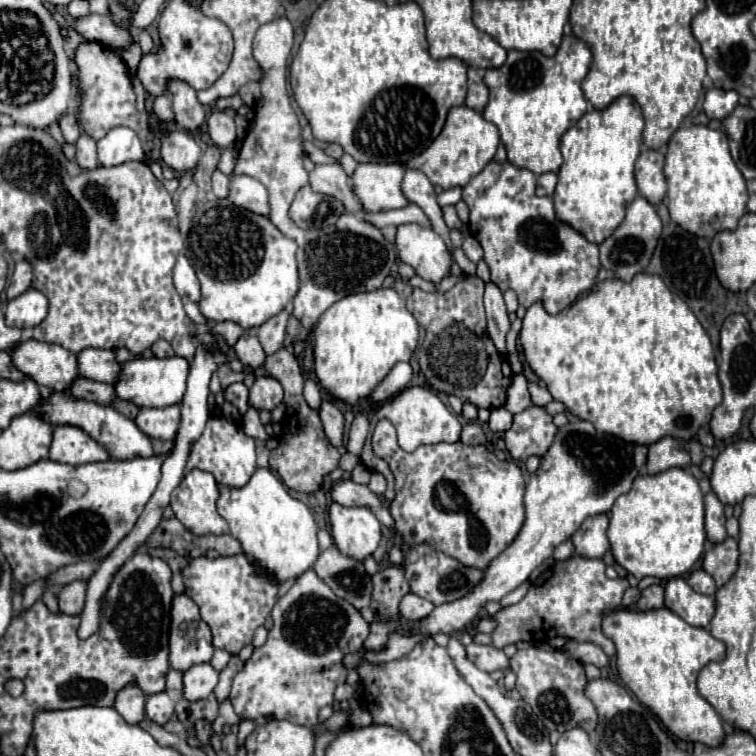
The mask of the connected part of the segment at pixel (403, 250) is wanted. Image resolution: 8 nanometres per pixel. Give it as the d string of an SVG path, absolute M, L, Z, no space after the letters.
M401 224L397 226L395 246L401 262L413 266L423 280L439 284L449 274L453 256L435 230L419 224Z

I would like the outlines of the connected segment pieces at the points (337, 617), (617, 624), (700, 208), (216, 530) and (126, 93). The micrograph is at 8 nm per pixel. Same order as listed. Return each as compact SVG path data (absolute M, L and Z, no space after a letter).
M313 570L301 574L295 584L279 596L271 618L273 628L269 630L267 642L255 648L253 656L235 676L229 698L241 720L265 724L273 718L315 728L319 724L317 712L335 702L333 692L349 674L343 658L363 646L369 636L369 624L359 610L335 596L325 582L319 582Z
M621 608L603 616L601 630L607 638L615 642L617 670L619 670L621 680L633 690L633 694L639 698L641 704L649 706L659 716L659 720L669 728L671 734L675 734L683 742L703 742L707 746L719 746L719 742L723 742L725 732L721 726L721 718L713 710L713 706L705 698L699 696L697 686L695 686L697 674L705 664L725 658L725 644L721 640L713 638L705 628L689 626L669 608L653 608L653 610L623 610Z
M709 126L679 128L667 148L667 206L671 220L683 230L713 238L721 230L733 230L739 218L747 212L747 184L729 154L727 136Z
M193 468L185 474L185 478L181 480L181 484L173 490L171 494L171 508L173 508L173 514L179 518L179 522L191 530L193 534L197 536L205 536L205 534L215 534L215 536L221 536L221 534L227 534L229 532L229 526L227 522L219 516L217 512L217 498L219 498L219 486L213 478L211 472L205 472L205 470L199 470L199 468Z
M83 42L77 46L73 62L77 64L77 72L79 72L77 86L81 88L79 124L93 140L103 138L103 134L107 134L107 130L115 126L127 126L135 130L143 140L149 140L155 136L153 116L149 112L137 112L127 66L123 64L123 60L117 56L115 50L99 42Z

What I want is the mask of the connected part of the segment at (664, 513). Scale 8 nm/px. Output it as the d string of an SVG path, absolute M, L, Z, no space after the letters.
M669 468L655 476L639 474L629 494L615 500L607 530L615 560L635 578L675 578L687 574L703 556L703 492L685 468Z

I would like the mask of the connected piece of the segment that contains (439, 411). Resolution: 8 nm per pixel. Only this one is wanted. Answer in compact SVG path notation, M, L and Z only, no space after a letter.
M409 386L403 392L399 392L395 398L387 400L385 404L381 404L381 408L371 418L369 432L373 432L375 424L381 418L387 418L395 426L397 438L399 438L399 446L405 452L415 452L423 444L457 442L459 434L461 434L459 418L441 402L441 398L435 392L431 392L427 388L421 388L421 386Z

